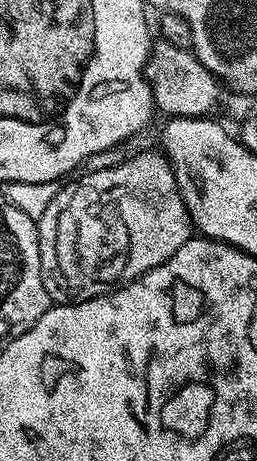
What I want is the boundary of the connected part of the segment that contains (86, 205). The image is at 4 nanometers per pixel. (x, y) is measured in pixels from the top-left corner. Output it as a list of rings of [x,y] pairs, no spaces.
[[[138,151],[119,163],[119,167],[82,172],[77,175],[81,177],[66,180],[59,195],[51,199],[47,211],[36,218],[43,287],[50,302],[72,303],[102,297],[159,267],[159,263],[171,259],[171,255],[189,241],[191,222],[181,192],[177,189],[177,180],[173,178],[173,168],[164,152],[156,152]]]

